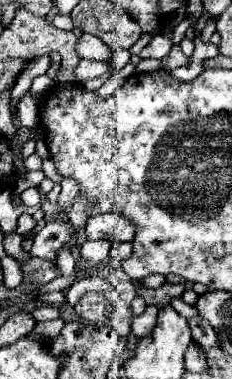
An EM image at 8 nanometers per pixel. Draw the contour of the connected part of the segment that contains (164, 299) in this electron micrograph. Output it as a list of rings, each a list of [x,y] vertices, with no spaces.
[[[165,283],[165,285],[159,287],[159,289],[147,289],[147,287],[141,287],[141,289],[139,289],[139,295],[145,299],[147,305],[167,307],[167,305],[171,303],[171,299],[181,297],[183,291],[185,291],[183,285],[171,285],[171,283]]]

